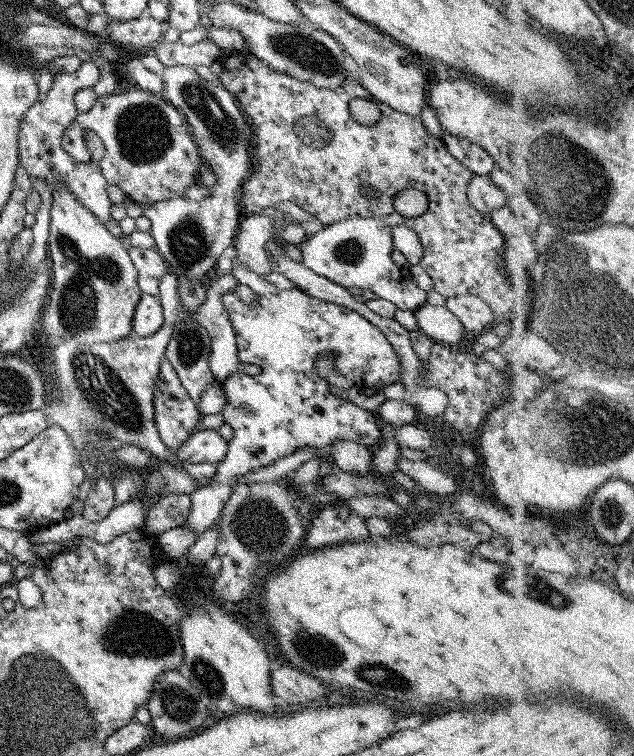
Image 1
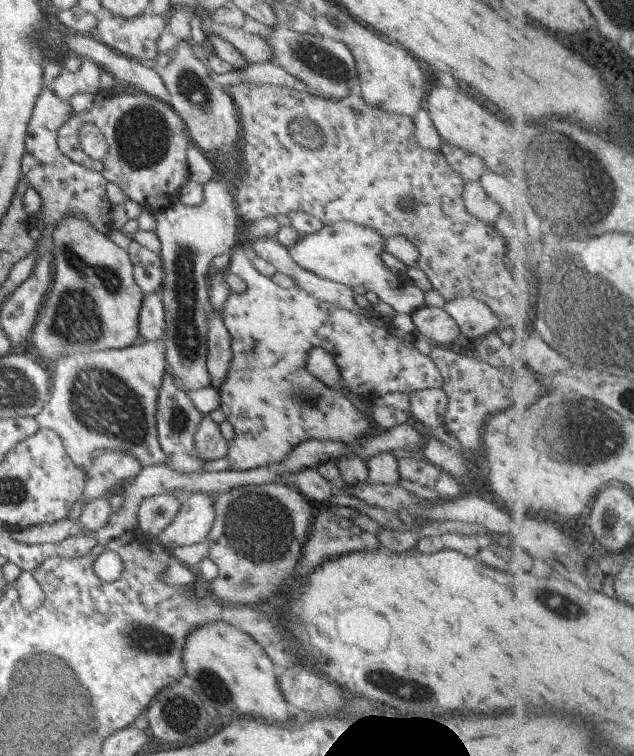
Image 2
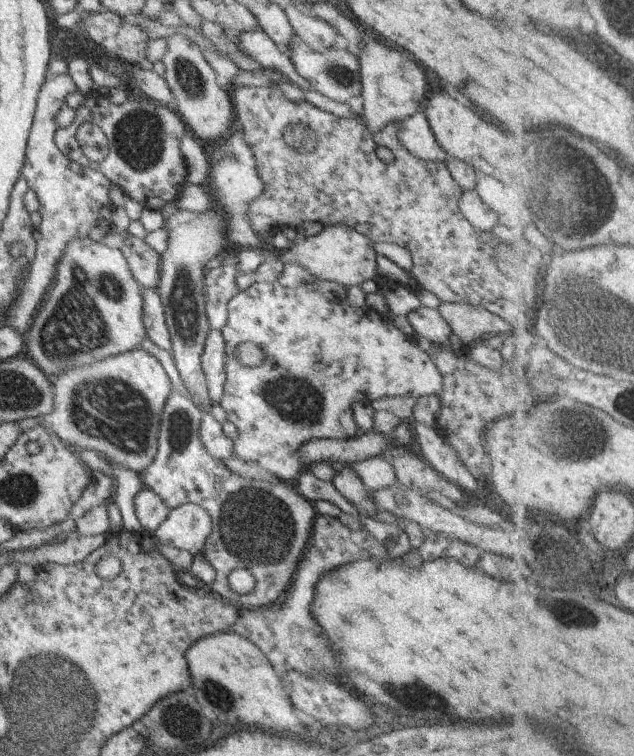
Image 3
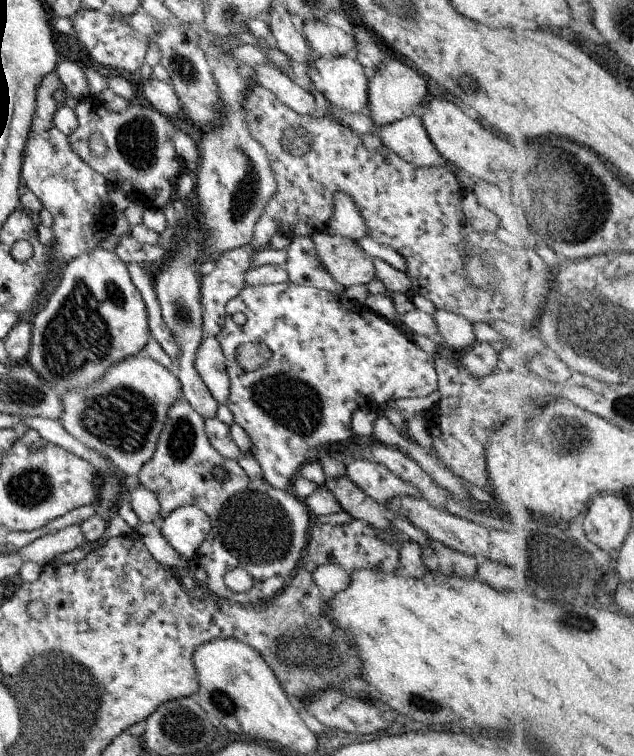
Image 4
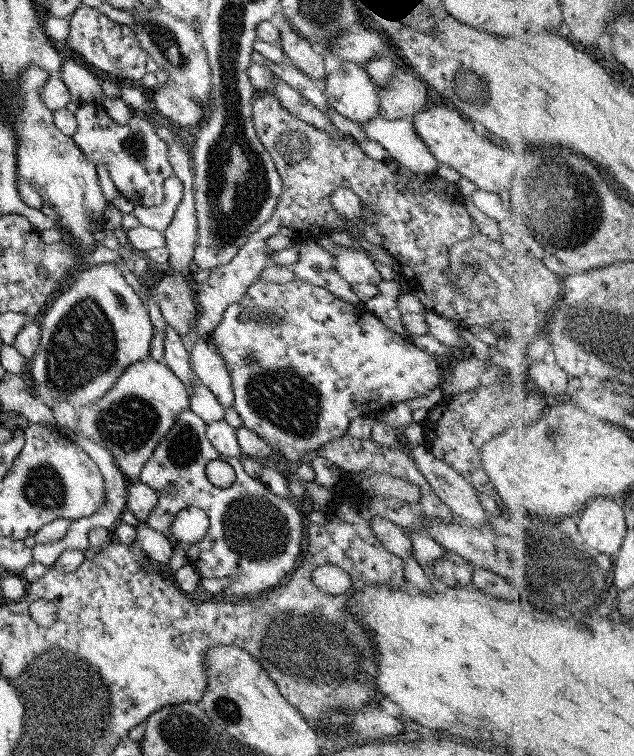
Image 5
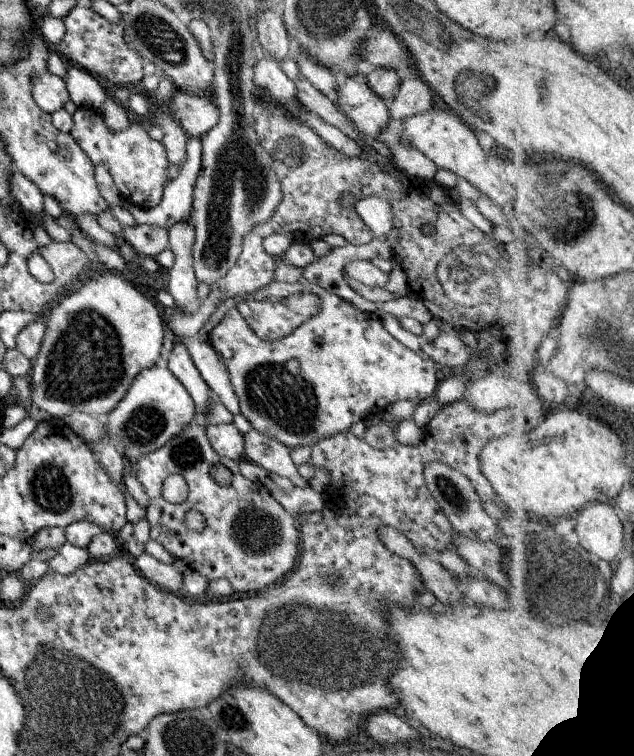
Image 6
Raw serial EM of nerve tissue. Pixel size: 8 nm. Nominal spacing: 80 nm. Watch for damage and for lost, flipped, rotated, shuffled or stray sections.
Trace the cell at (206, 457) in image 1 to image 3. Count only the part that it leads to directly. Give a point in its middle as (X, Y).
(216, 444)

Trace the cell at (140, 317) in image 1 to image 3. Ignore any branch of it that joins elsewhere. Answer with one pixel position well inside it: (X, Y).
(153, 319)

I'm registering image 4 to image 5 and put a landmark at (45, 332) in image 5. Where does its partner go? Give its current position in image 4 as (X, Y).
(45, 332)

